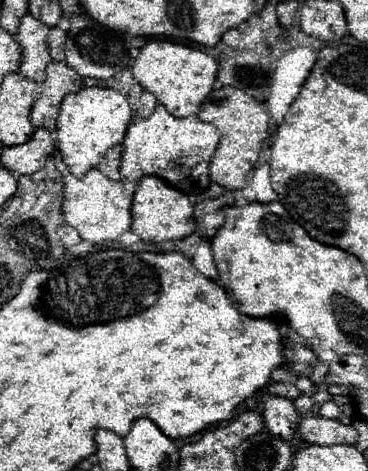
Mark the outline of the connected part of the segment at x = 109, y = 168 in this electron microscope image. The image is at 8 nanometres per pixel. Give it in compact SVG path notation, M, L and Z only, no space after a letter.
M113 146L113 148L109 148L109 152L103 156L103 160L97 166L99 172L103 172L109 180L119 180L121 178L121 174L119 174L121 154L123 154L123 148L121 146Z

